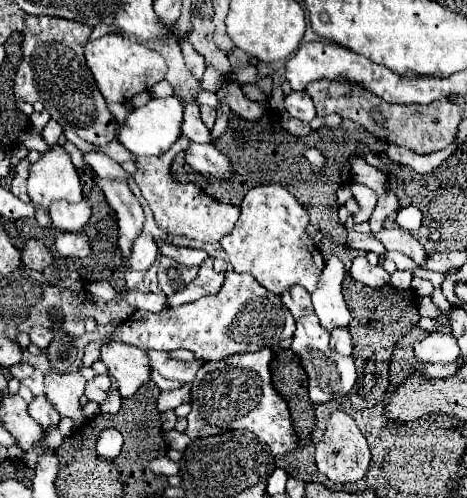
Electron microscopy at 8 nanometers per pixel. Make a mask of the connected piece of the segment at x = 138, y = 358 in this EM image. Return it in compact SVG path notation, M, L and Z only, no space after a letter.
M107 343L101 349L101 361L119 383L119 393L123 397L133 397L139 387L149 381L149 357L141 349L123 343Z

